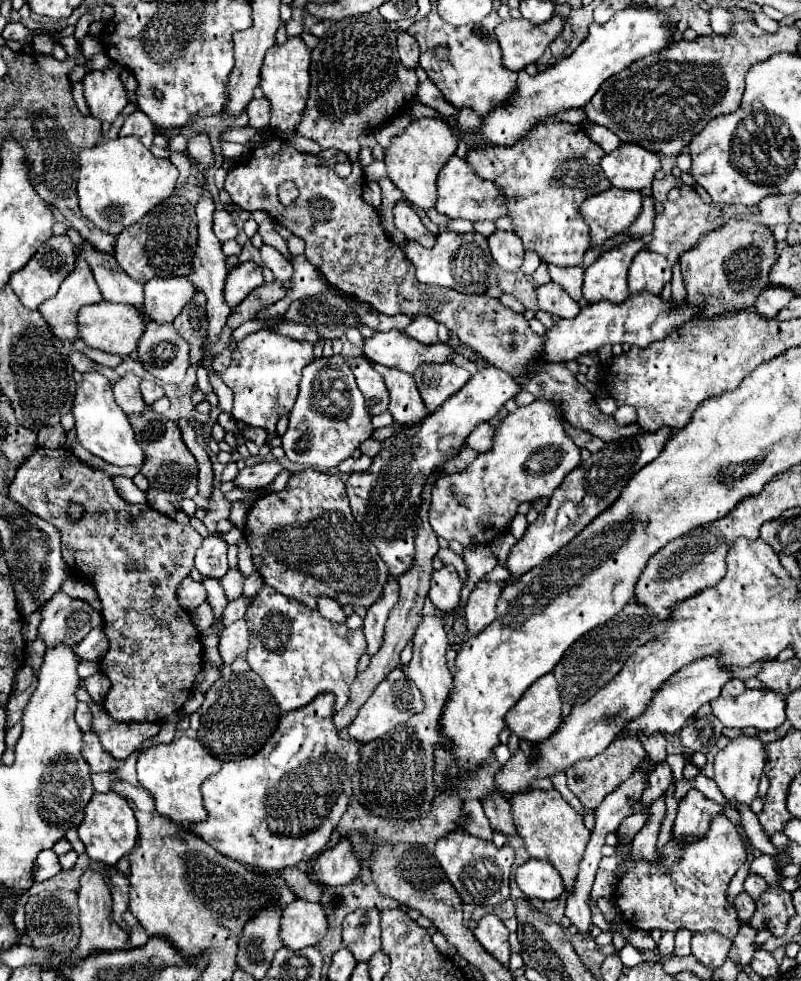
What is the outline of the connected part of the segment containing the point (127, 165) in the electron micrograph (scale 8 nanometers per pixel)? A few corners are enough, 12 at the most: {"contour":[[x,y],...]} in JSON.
{"contour":[[137,136],[79,154],[79,208],[113,236],[175,190]]}

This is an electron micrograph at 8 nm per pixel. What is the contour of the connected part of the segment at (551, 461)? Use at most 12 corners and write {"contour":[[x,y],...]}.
{"contour":[[547,400],[433,486],[429,522],[463,548],[503,536],[581,462]]}

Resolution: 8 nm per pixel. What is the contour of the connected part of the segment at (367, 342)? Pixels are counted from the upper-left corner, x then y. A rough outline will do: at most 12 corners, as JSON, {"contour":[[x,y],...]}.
{"contour":[[401,330],[375,332],[363,354],[413,374],[423,362],[451,362],[447,344],[419,344]]}

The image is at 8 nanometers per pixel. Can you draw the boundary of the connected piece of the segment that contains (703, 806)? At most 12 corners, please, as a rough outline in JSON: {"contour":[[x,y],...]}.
{"contour":[[699,790],[679,802],[673,836],[703,836],[723,812]]}

